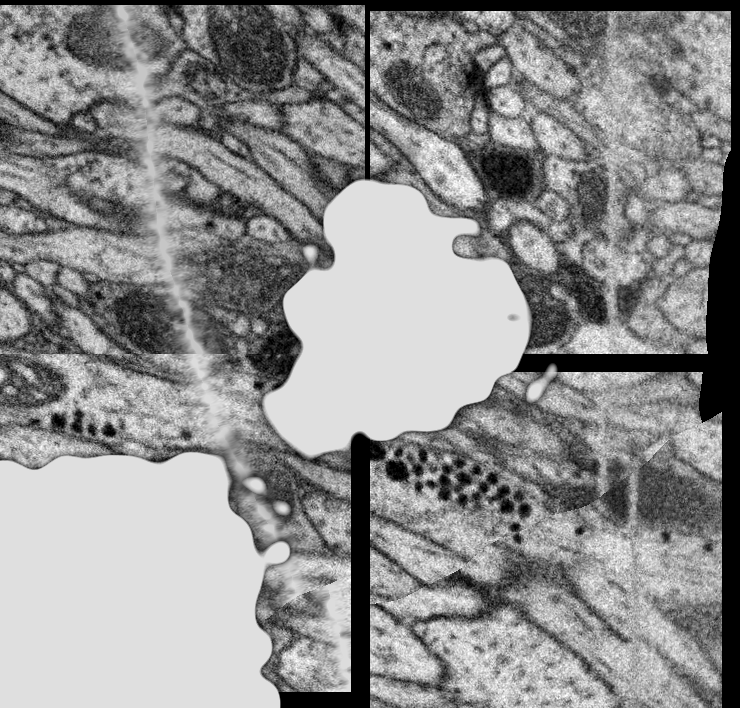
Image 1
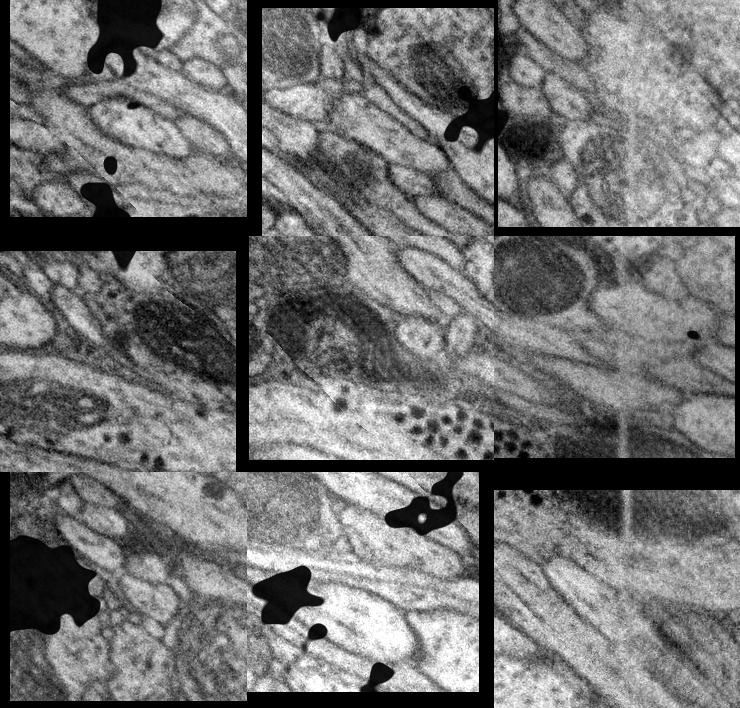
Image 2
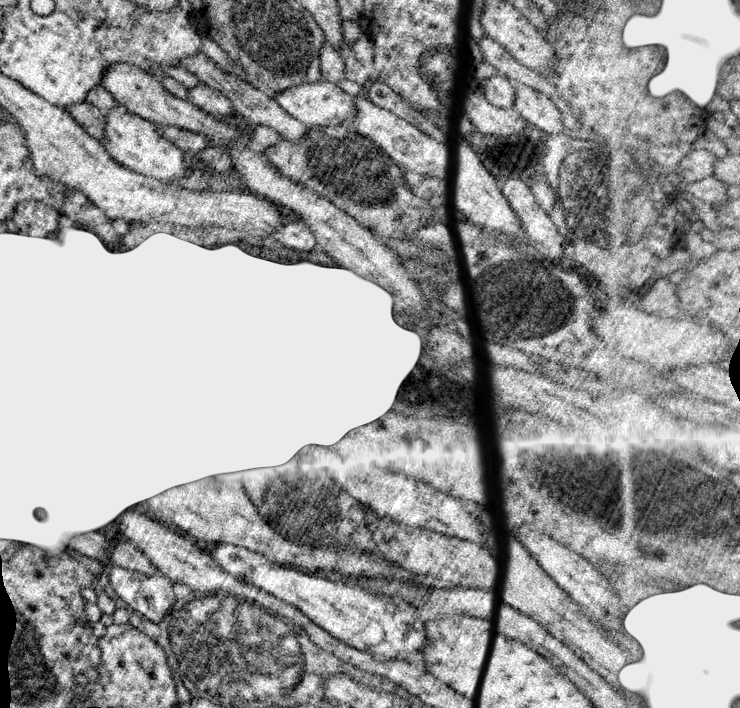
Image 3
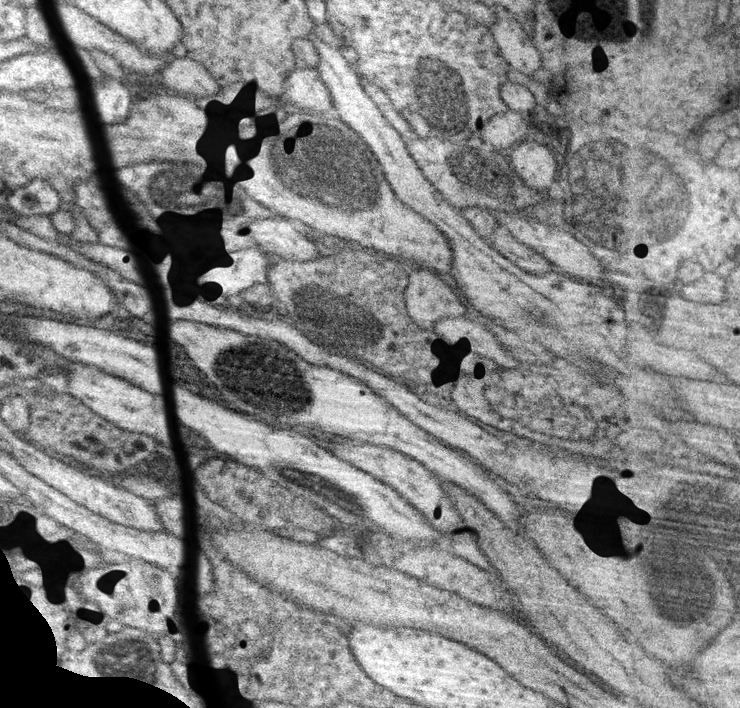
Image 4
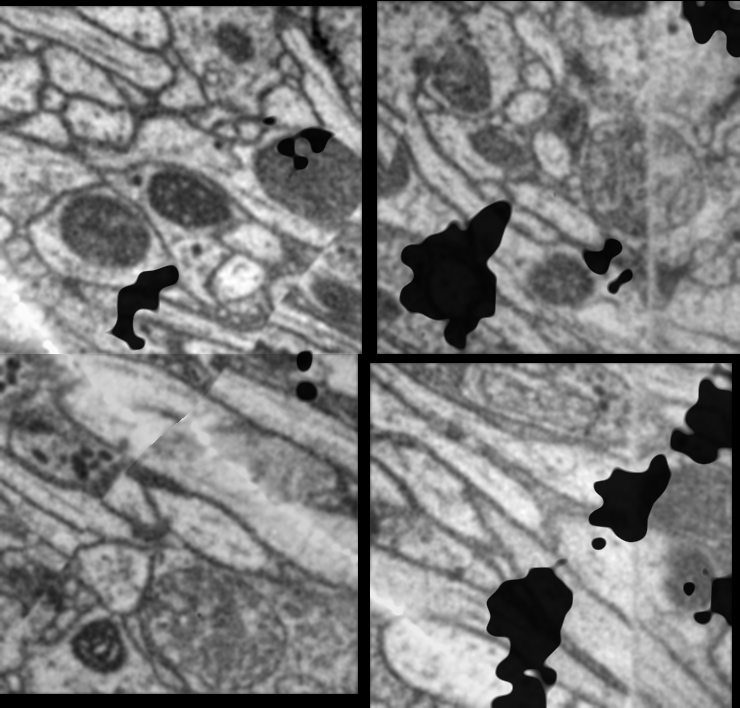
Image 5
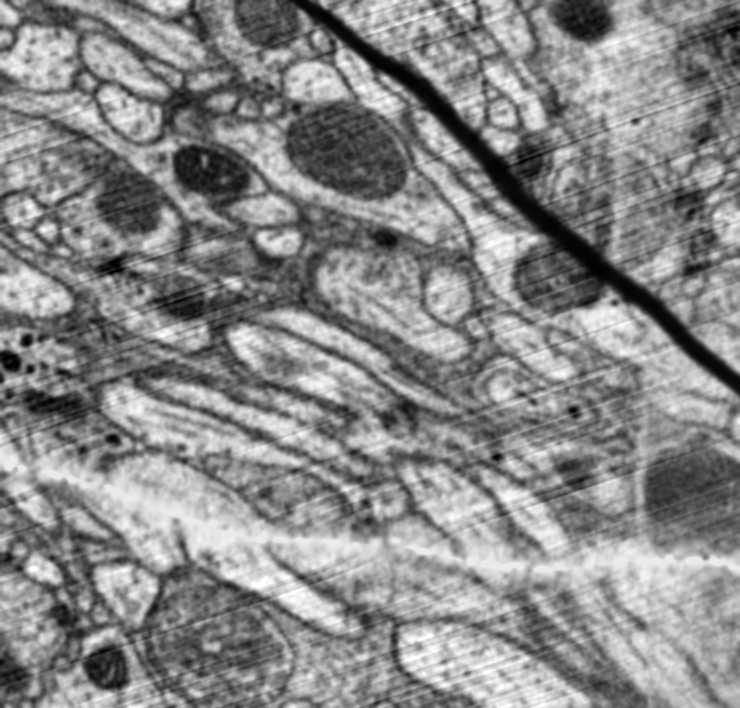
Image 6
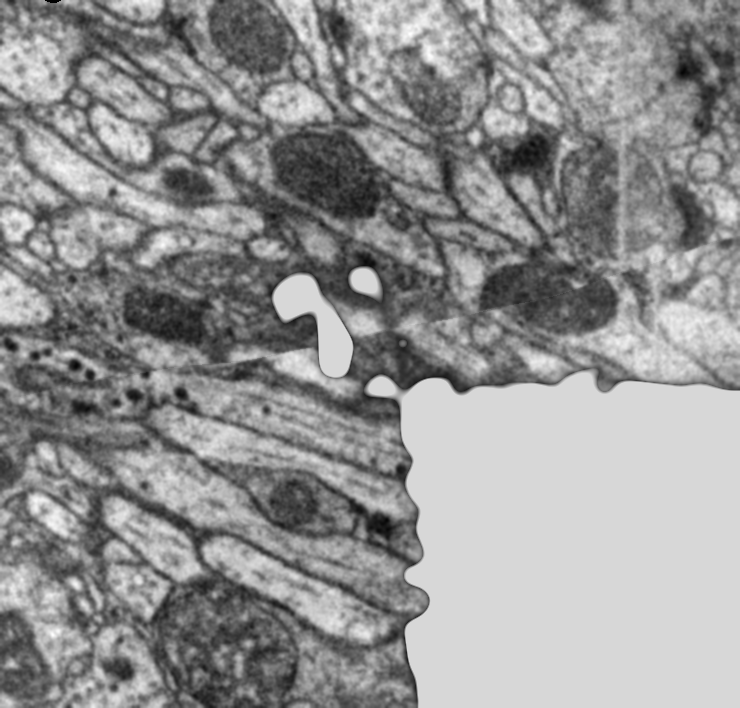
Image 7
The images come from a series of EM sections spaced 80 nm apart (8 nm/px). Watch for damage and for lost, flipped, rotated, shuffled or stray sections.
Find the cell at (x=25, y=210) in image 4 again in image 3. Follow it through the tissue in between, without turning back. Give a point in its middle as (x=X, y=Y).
(x=35, y=221)

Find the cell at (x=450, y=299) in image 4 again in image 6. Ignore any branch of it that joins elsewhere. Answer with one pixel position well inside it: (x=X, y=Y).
(x=448, y=295)

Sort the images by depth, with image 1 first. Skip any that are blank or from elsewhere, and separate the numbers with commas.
1, 2, 3, 7, 6, 5, 4

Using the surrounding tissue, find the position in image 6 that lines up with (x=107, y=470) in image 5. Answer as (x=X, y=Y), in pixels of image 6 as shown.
(x=122, y=460)

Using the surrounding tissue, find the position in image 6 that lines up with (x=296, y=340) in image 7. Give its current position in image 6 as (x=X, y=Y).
(x=317, y=323)

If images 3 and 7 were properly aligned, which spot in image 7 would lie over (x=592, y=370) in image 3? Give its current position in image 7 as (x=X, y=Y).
(x=640, y=365)

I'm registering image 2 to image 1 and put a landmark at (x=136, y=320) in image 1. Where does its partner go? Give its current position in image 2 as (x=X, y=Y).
(x=153, y=326)

